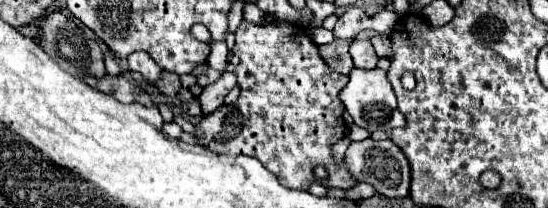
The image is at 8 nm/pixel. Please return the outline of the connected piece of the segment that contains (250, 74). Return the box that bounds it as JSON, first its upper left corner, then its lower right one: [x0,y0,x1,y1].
[195,20,357,190]

